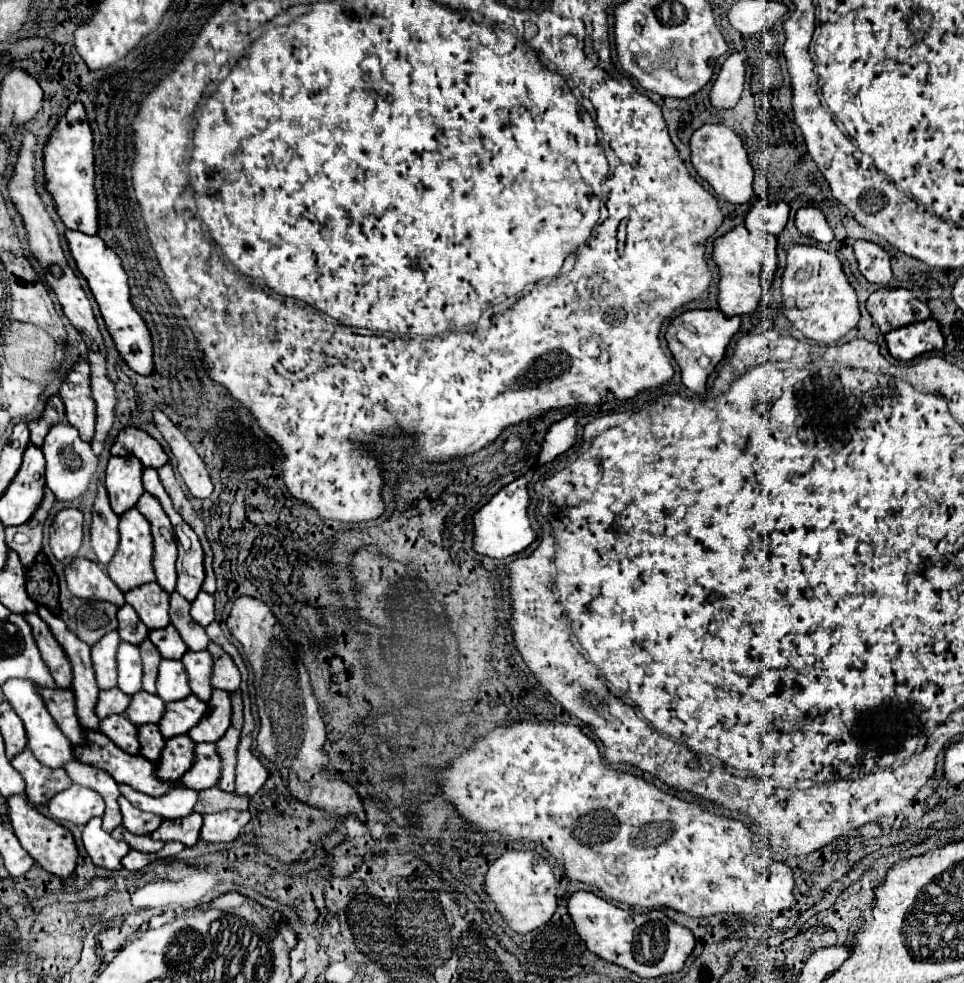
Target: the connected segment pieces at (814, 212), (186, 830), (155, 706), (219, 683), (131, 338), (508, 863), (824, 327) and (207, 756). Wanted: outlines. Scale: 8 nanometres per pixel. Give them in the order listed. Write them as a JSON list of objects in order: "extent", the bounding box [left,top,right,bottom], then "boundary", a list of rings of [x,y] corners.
[{"extent":[796,208,834,244],"boundary":[[[800,208],[796,212],[796,228],[822,244],[828,244],[834,240],[834,232],[826,222],[826,216],[820,208]]]},{"extent":[150,812,202,846],"boundary":[[[198,812],[186,816],[186,818],[176,818],[176,820],[164,820],[158,830],[154,830],[150,836],[154,840],[176,840],[182,842],[184,846],[194,846],[200,838],[200,828],[202,828],[202,816]]]},{"extent":[126,692,166,726],"boundary":[[[138,692],[132,696],[132,702],[126,710],[126,716],[130,718],[130,722],[134,722],[136,726],[142,724],[158,724],[162,720],[166,702],[162,702],[162,698],[148,694],[148,692]]]},{"extent":[208,642,240,692],"boundary":[[[210,642],[208,644],[208,652],[214,658],[214,674],[212,674],[212,686],[220,688],[220,690],[228,690],[234,692],[240,688],[240,670],[234,664],[234,660],[230,658],[230,654],[226,654],[218,644]]]},{"extent":[66,230,154,376],"boundary":[[[68,230],[66,238],[70,244],[72,258],[76,260],[78,270],[88,280],[88,286],[100,306],[102,318],[106,322],[110,336],[116,342],[118,352],[132,370],[136,370],[142,376],[150,376],[154,372],[154,342],[142,314],[130,302],[130,284],[128,284],[128,274],[122,266],[122,258],[100,236],[88,236],[82,232]]]},{"extent":[486,850,558,934],"boundary":[[[506,850],[486,874],[486,894],[496,902],[498,912],[510,924],[512,930],[526,934],[546,924],[556,912],[558,880],[552,864],[532,850]]]},{"extent":[782,246,860,344],"boundary":[[[794,246],[788,250],[782,274],[782,304],[786,318],[818,344],[838,342],[860,320],[856,290],[850,286],[840,260],[816,246]]]},{"extent":[180,744,222,790],"boundary":[[[198,744],[194,754],[194,766],[180,778],[180,782],[192,790],[204,790],[218,784],[222,774],[222,760],[216,752],[216,744]]]}]

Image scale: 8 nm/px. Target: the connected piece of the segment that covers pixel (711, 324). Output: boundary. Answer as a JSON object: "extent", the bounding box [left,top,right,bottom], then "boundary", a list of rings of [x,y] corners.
{"extent":[666,310,740,394],"boundary":[[[688,310],[672,320],[666,332],[666,340],[672,356],[682,370],[682,382],[688,390],[702,394],[706,390],[706,380],[714,372],[716,364],[724,358],[724,352],[732,336],[740,330],[740,316],[728,318],[720,310]]]}

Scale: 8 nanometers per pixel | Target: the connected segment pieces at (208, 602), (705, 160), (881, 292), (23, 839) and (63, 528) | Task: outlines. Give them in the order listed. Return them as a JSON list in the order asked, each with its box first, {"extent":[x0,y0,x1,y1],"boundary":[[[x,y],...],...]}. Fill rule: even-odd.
[{"extent":[190,592,214,626],"boundary":[[[200,592],[198,598],[192,602],[190,614],[200,626],[208,626],[210,622],[214,622],[214,598],[206,592]]]},{"extent":[690,124,754,204],"boundary":[[[704,124],[692,134],[690,150],[692,150],[692,164],[696,172],[712,186],[712,190],[718,196],[726,198],[732,204],[746,204],[752,200],[754,172],[748,162],[748,154],[742,146],[742,140],[732,128],[722,126],[722,124]]]},{"extent":[866,288,930,334],"boundary":[[[878,288],[866,306],[882,334],[930,318],[930,308],[906,288]]]},{"extent":[6,794,78,878],"boundary":[[[14,794],[14,796],[6,798],[6,802],[8,802],[8,818],[10,818],[10,824],[12,824],[12,830],[18,836],[22,848],[44,870],[48,870],[56,876],[62,876],[62,878],[70,876],[76,868],[76,858],[78,858],[78,850],[76,850],[76,844],[74,844],[74,838],[72,838],[70,830],[60,826],[52,818],[46,818],[44,814],[40,814],[38,808],[32,806],[24,794]]]},{"extent":[50,508,84,562],"boundary":[[[64,508],[56,514],[50,530],[50,548],[56,560],[64,562],[78,554],[84,538],[84,516],[76,508]]]}]

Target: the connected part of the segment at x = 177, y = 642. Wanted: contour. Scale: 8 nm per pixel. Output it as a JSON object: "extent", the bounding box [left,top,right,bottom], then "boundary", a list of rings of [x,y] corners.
{"extent":[150,624,186,660],"boundary":[[[172,624],[160,630],[150,630],[150,642],[158,648],[162,658],[180,660],[186,652],[186,644],[182,642],[178,630]]]}

